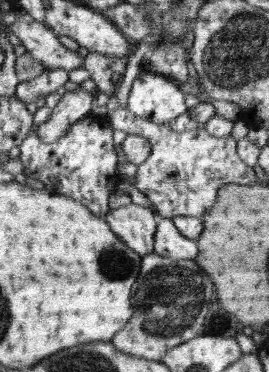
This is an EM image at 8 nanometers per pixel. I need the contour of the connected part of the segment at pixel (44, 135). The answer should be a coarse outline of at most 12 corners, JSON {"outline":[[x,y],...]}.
{"outline":[[63,91],[49,119],[38,126],[55,143],[90,115],[94,93]]}

